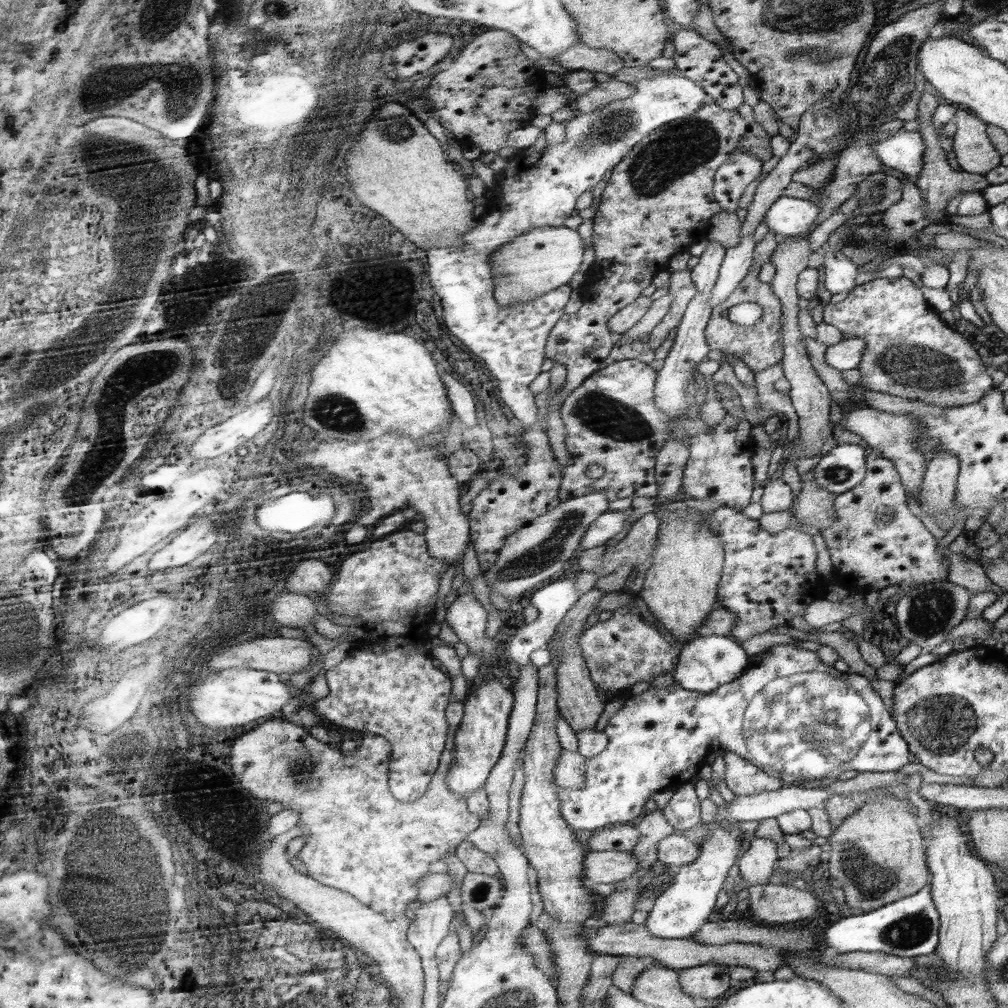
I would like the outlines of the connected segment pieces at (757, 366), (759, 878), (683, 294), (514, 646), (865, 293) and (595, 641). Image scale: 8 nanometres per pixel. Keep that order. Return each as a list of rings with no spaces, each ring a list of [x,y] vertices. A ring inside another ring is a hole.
[[[751,267],[748,275],[744,277],[744,281],[738,284],[736,291],[728,297],[722,304],[715,306],[711,310],[709,321],[705,328],[706,345],[711,350],[720,350],[723,355],[738,356],[740,361],[746,363],[746,366],[757,373],[766,370],[770,366],[779,365],[783,358],[783,350],[780,348],[779,335],[781,332],[781,304],[772,293],[770,284],[764,284],[759,280],[760,267]],[[742,302],[753,302],[762,307],[762,316],[758,322],[752,326],[740,326],[731,320],[728,320],[727,312],[732,306],[742,304]]]
[[[754,838],[748,850],[738,858],[739,876],[743,884],[764,884],[775,872],[778,852],[776,843],[766,838]]]
[[[678,270],[678,272],[672,272],[671,274],[667,295],[672,296],[673,301],[666,316],[660,320],[655,329],[649,334],[650,342],[647,344],[652,351],[656,351],[662,346],[668,334],[680,324],[690,301],[698,295],[690,270]]]
[[[567,577],[564,580],[554,580],[548,585],[543,586],[534,591],[531,597],[531,603],[539,610],[539,617],[533,620],[530,624],[526,624],[519,629],[514,636],[511,636],[506,641],[507,648],[505,653],[508,655],[508,660],[514,668],[525,667],[530,663],[530,654],[538,648],[546,648],[547,641],[555,636],[558,626],[564,620],[567,612],[578,602],[581,594],[576,587],[573,578]]]
[[[878,278],[871,282],[866,282],[862,286],[856,286],[849,294],[838,303],[828,303],[823,308],[823,321],[835,326],[845,336],[846,339],[863,338],[866,342],[866,349],[863,352],[863,359],[860,360],[859,370],[862,379],[859,382],[862,386],[876,391],[886,392],[891,395],[899,396],[900,398],[909,398],[910,400],[926,402],[926,404],[933,404],[944,408],[964,406],[978,402],[989,390],[997,389],[1000,384],[994,384],[992,377],[988,374],[988,367],[984,365],[980,356],[977,353],[977,346],[970,343],[961,333],[956,329],[952,329],[951,325],[942,322],[938,318],[938,314],[934,314],[934,310],[926,304],[926,300],[922,302],[918,296],[922,296],[920,288],[916,284],[912,284],[908,278]]]
[[[626,607],[612,611],[612,616],[604,621],[597,621],[594,625],[583,630],[578,639],[581,655],[587,658],[588,668],[592,680],[605,693],[611,694],[632,688],[636,682],[651,683],[656,676],[674,671],[679,662],[680,649],[688,642],[675,640],[673,636],[658,634],[652,625],[644,622],[637,614],[630,612]],[[672,639],[673,643],[666,642]]]

